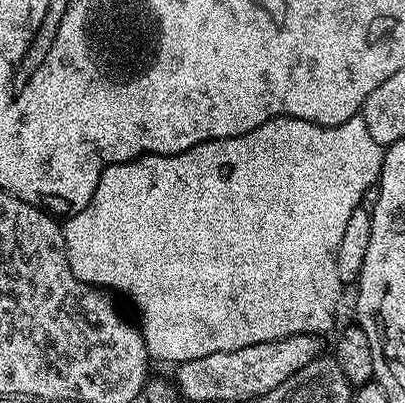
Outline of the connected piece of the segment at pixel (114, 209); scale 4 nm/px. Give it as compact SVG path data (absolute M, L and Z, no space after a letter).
M361 115L354 116L340 126L320 126L312 122L297 120L291 116L277 116L252 130L223 140L209 140L192 146L180 154L171 156L140 156L136 160L110 164L100 174L96 194L92 202L84 206L75 216L65 221L66 257L72 266L72 274L85 284L109 290L111 293L123 292L138 307L142 315L140 331L146 343L146 352L151 361L171 360L177 366L192 358L204 358L204 354L220 354L228 350L240 350L244 346L256 346L260 342L276 342L289 336L308 334L318 336L334 324L338 303L342 300L344 285L340 274L336 274L336 254L340 250L340 238L352 214L363 207L366 191L373 189L378 182L382 165L383 145L368 134Z

